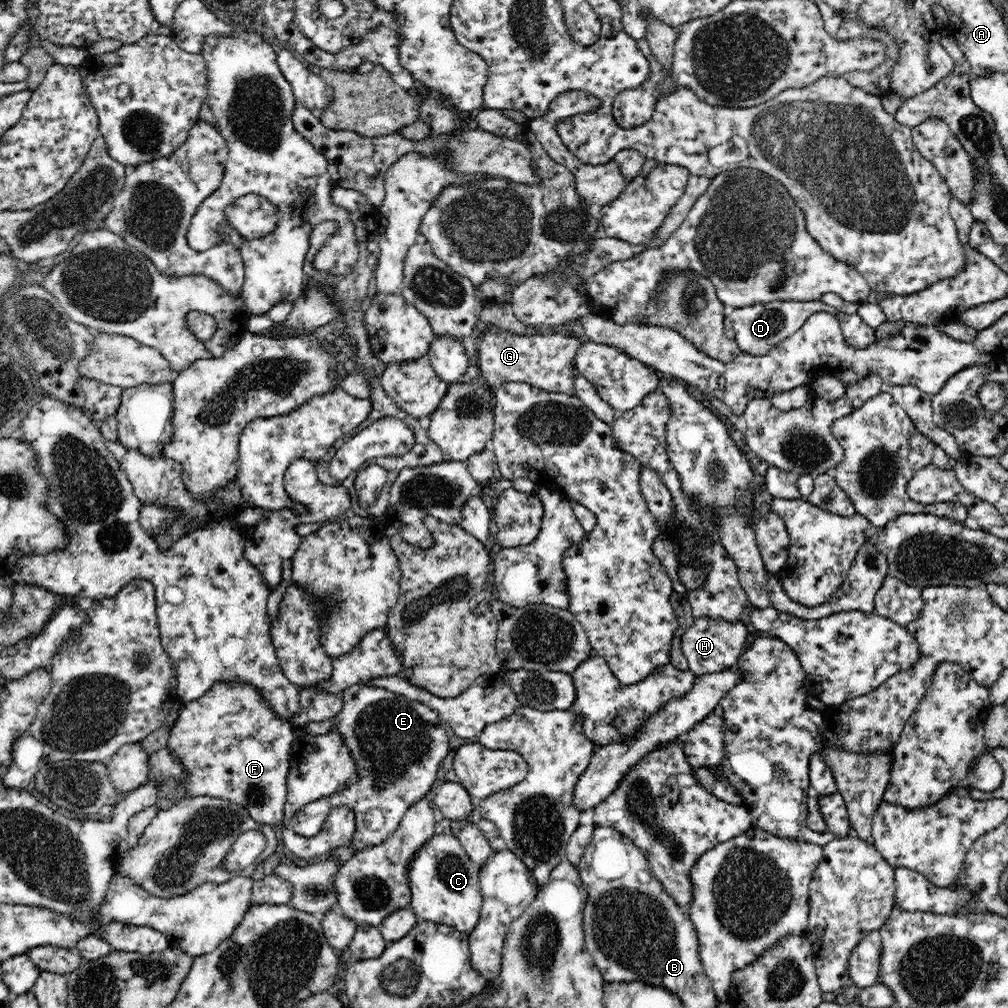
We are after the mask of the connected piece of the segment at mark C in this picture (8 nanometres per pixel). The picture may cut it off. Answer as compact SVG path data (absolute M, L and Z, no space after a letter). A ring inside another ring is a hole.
M436 834L413 854L407 870L411 892L411 910L418 921L453 926L470 934L480 920L483 896L479 885L479 869L466 854L456 836Z

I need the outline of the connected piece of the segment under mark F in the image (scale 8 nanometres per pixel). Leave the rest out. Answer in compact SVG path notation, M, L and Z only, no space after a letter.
M216 682L192 705L178 711L176 722L170 729L168 750L186 769L186 780L178 783L182 797L208 796L226 800L244 807L258 824L271 827L283 824L295 733L288 720L282 720L272 712L255 686L247 682Z

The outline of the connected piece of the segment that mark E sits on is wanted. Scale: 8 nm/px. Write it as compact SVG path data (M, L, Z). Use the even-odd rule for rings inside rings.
M366 684L349 686L339 696L344 706L338 716L328 718L328 720L320 720L320 722L308 722L307 725L301 726L300 732L316 736L328 734L332 730L339 732L347 744L347 750L351 754L351 762L356 768L358 778L352 780L340 792L334 792L328 798L320 798L320 800L304 806L291 819L291 825L297 834L314 837L323 832L322 826L332 810L346 807L356 815L356 834L352 838L351 845L360 853L388 841L404 818L404 814L429 793L437 774L442 771L442 760L446 758L446 754L453 750L448 746L449 733L447 728L442 728L438 711L422 702L410 700L382 687L371 687Z

